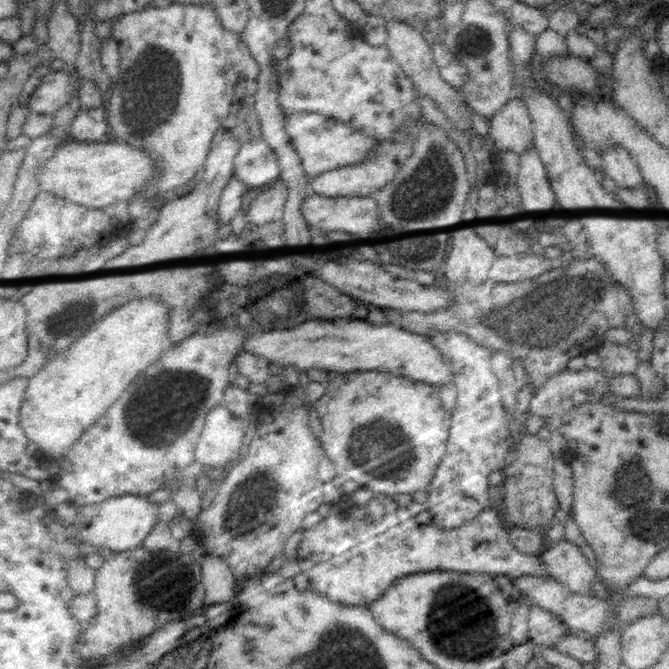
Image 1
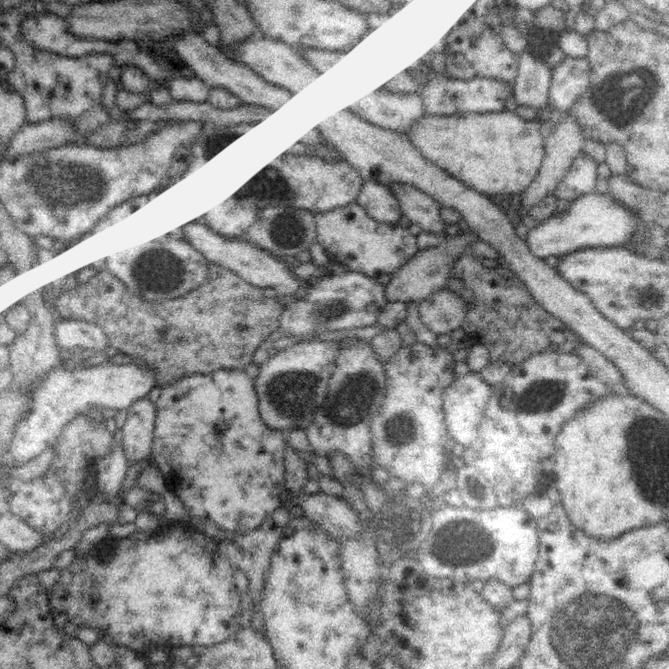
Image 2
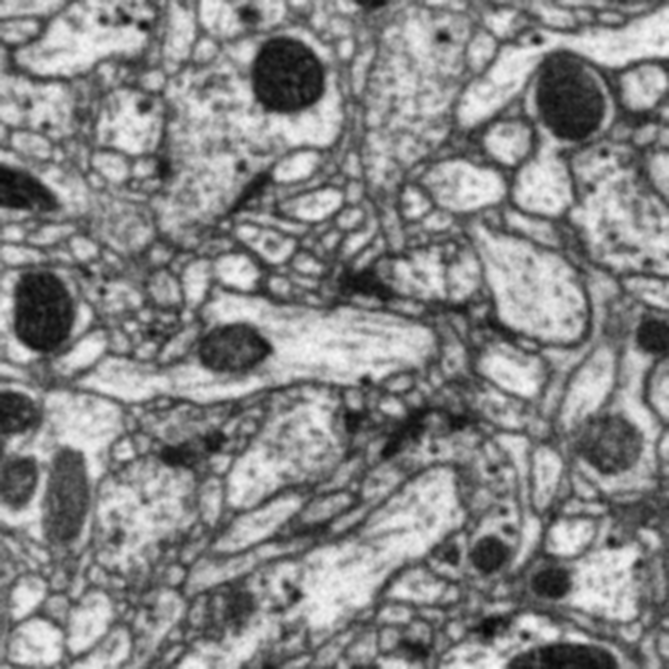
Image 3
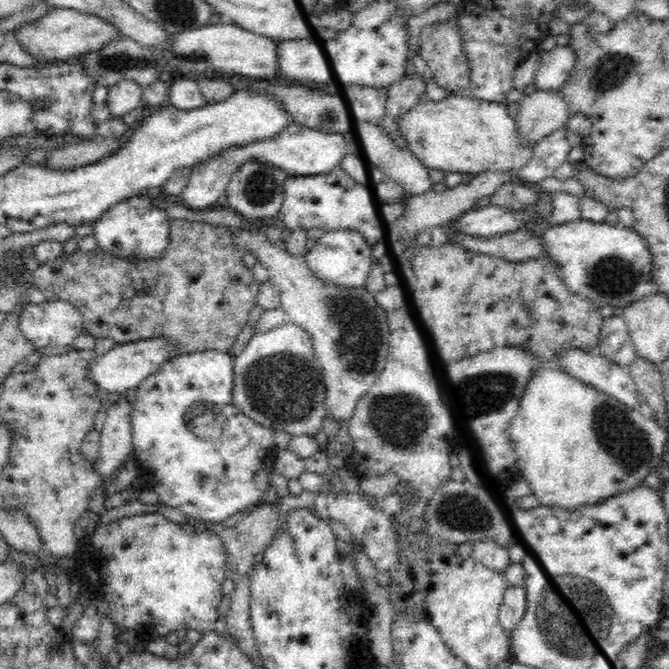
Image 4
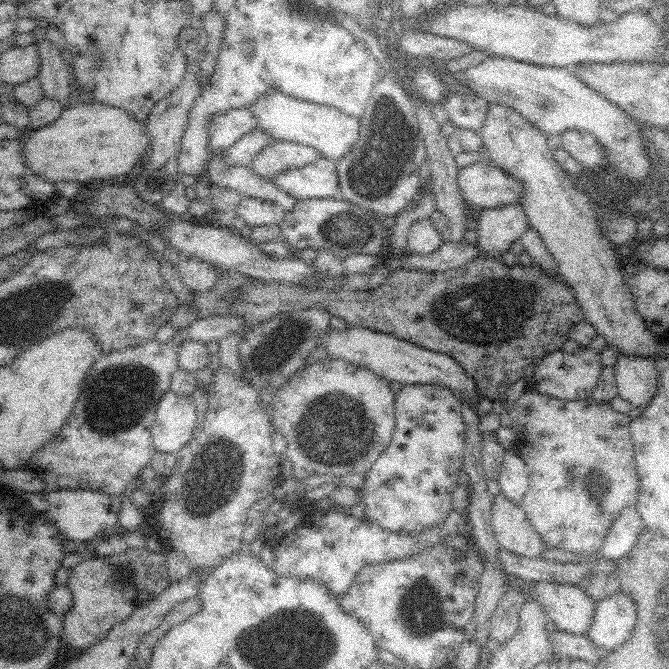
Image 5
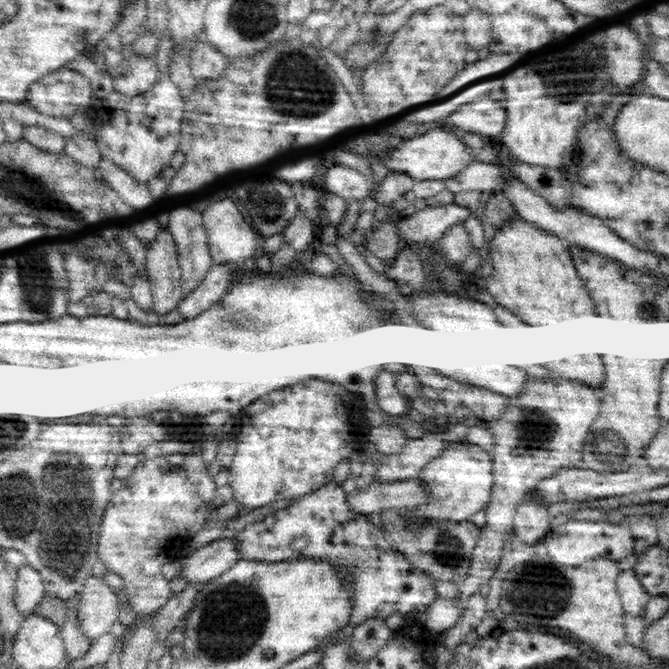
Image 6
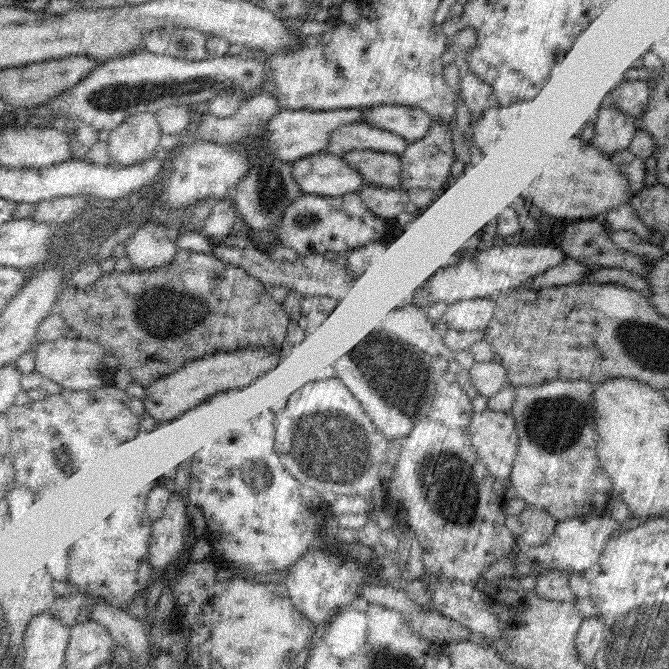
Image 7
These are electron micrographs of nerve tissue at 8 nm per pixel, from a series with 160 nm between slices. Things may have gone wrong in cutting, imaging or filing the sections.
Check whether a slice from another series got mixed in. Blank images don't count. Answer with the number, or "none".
none

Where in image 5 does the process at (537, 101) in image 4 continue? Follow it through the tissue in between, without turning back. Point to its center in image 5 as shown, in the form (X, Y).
(53, 75)

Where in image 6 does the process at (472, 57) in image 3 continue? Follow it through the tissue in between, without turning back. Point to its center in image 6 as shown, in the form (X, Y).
(478, 32)

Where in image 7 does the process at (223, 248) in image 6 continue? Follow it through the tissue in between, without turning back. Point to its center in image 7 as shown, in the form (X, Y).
(220, 224)

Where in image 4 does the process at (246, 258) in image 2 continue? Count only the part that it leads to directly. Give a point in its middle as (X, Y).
(350, 329)

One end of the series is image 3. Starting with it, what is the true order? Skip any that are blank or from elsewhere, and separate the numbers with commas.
3, 6, 1, 5, 7, 4, 2

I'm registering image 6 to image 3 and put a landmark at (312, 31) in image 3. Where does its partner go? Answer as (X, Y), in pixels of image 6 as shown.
(317, 34)

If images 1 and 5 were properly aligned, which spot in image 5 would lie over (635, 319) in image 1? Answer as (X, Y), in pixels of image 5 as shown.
(587, 314)

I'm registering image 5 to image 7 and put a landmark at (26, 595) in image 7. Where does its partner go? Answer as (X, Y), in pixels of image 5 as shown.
(647, 564)

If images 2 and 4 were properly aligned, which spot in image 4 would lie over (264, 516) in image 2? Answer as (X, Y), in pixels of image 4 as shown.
(252, 502)

